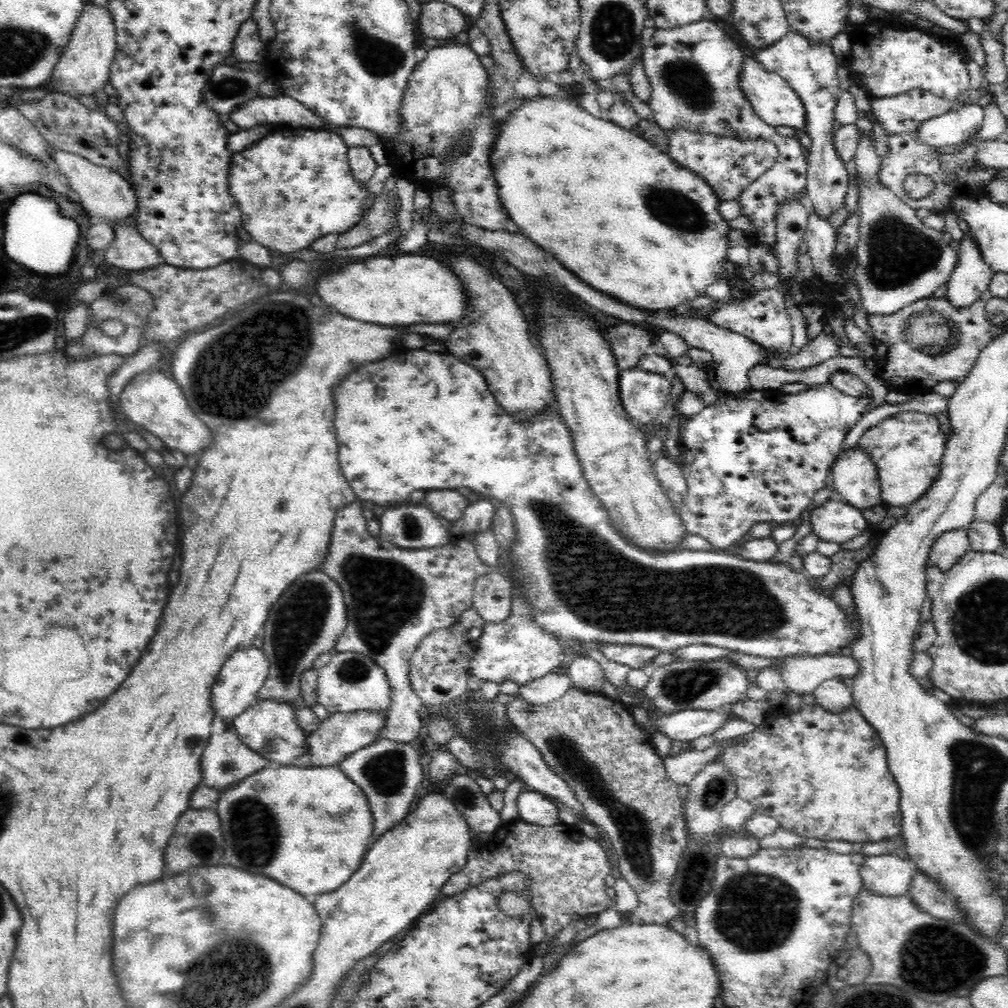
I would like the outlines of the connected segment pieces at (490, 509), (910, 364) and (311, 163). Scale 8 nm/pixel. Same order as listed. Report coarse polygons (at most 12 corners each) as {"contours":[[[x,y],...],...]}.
{"contours":[[[488,500],[469,504],[449,527],[452,538],[491,528],[496,506]],[[921,298],[872,314],[878,376],[962,383],[1001,333],[986,301]],[[335,131],[233,153],[241,224],[271,250],[362,222],[373,194]]]}

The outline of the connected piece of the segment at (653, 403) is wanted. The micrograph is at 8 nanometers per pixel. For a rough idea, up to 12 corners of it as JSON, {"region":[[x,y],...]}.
{"region":[[619,371],[618,395],[635,424],[664,410],[671,380]]}

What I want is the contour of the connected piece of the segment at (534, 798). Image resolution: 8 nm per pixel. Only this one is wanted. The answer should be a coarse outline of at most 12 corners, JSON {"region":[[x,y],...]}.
{"region":[[538,791],[517,798],[524,822],[552,826],[560,805]]}

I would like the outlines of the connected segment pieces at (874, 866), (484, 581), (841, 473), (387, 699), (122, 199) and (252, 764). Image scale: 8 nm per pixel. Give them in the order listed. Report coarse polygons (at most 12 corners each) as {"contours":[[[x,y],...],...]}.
{"contours":[[[900,853],[868,857],[862,886],[908,894],[914,865]],[[509,578],[476,579],[473,608],[486,623],[510,618]],[[862,447],[842,451],[833,488],[863,510],[883,503],[876,463]],[[337,652],[317,670],[329,713],[387,712],[392,687],[368,655]],[[52,147],[82,206],[108,224],[131,217],[136,193],[117,171]],[[228,726],[200,758],[202,780],[220,790],[272,762]]]}

